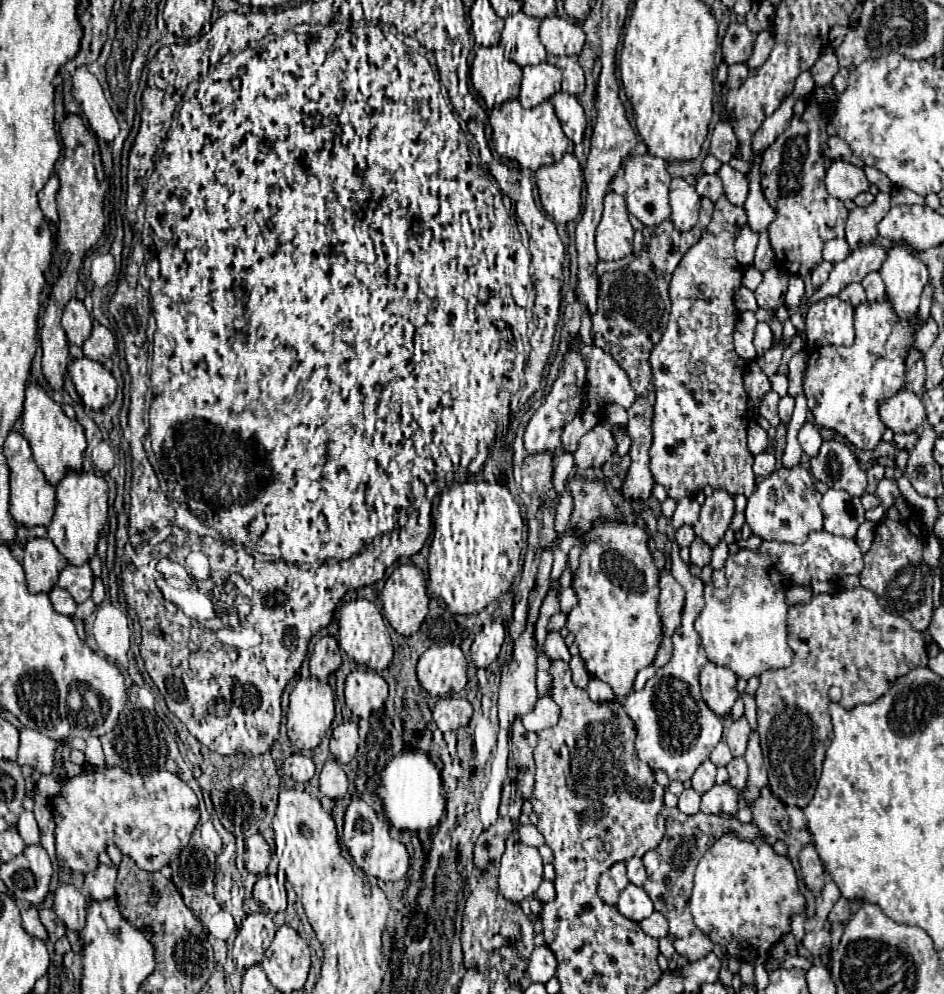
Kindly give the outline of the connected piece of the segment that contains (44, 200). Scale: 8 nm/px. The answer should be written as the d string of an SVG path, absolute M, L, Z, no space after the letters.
M51 174L51 178L49 178L49 182L45 184L45 188L39 192L39 206L41 206L41 210L43 210L43 214L51 220L51 222L57 222L57 200L55 200L55 196L57 196L57 190L59 190L59 178L57 178L57 174Z

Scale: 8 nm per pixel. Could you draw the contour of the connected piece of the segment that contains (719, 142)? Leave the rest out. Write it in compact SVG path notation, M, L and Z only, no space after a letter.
M719 122L711 134L711 148L709 152L719 158L721 162L729 162L729 158L737 152L737 136L727 122Z

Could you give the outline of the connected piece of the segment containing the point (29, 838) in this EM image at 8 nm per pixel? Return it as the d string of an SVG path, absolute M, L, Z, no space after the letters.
M23 812L19 822L17 822L17 832L21 834L21 838L27 842L27 844L37 844L39 842L39 828L37 828L37 822L35 822L35 816L33 812Z

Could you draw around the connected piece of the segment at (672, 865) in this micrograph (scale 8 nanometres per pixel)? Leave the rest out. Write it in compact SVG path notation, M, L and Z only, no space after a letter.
M667 806L663 808L663 816L665 816L665 826L667 826L665 836L651 854L643 856L643 864L647 868L647 882L643 884L643 890L653 900L655 910L667 918L667 922L669 922L667 938L673 942L677 954L693 962L693 960L699 960L705 954L709 954L713 948L711 938L707 938L707 934L703 934L695 926L695 922L691 918L691 910L689 910L693 874L695 874L695 866L699 864L699 858L703 858L703 854L727 832L735 834L741 840L751 840L751 842L761 832L753 822L743 824L737 818L725 820L721 816L713 816L713 814L709 816L703 812L699 812L695 816L687 816L687 814L679 812L679 808L667 808Z

